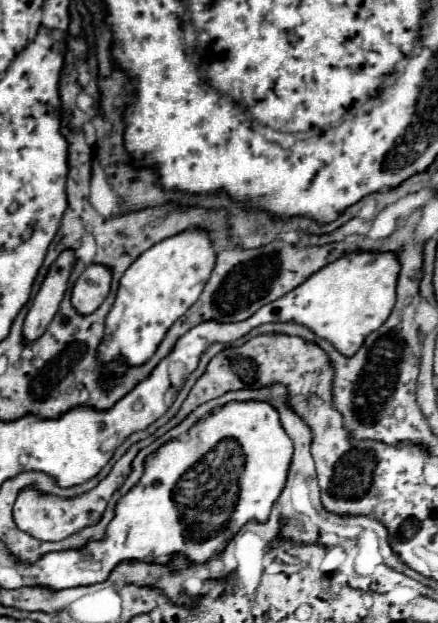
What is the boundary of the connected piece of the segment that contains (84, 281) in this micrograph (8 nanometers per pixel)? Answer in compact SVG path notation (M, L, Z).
M91 264L77 278L71 302L79 314L91 314L107 298L109 288L111 288L109 270L105 270L105 266Z

